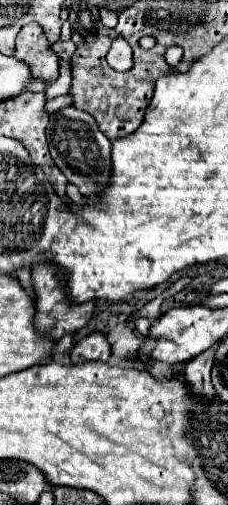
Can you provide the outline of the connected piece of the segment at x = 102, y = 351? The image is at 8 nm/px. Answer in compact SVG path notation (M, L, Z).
M91 332L83 340L79 340L75 344L75 348L71 350L71 362L73 364L87 362L87 360L107 362L109 356L111 356L111 346L109 346L109 342L107 342L103 332Z

